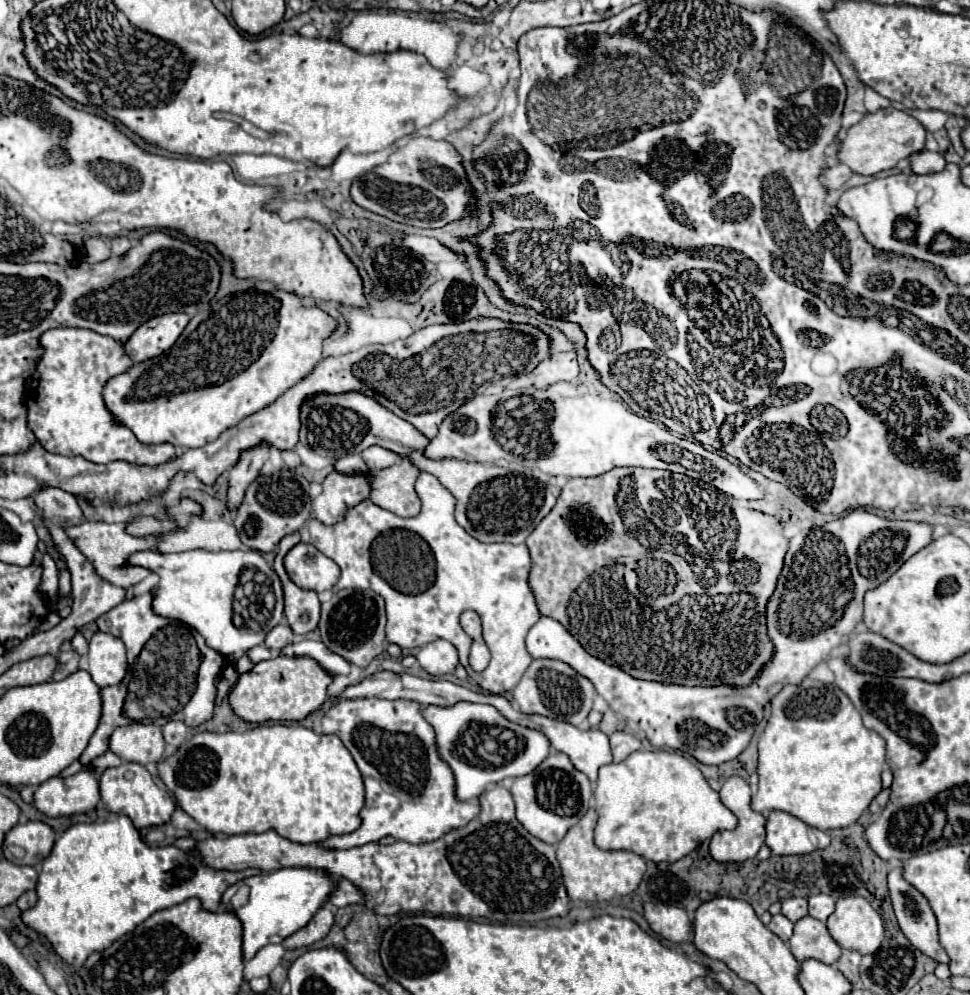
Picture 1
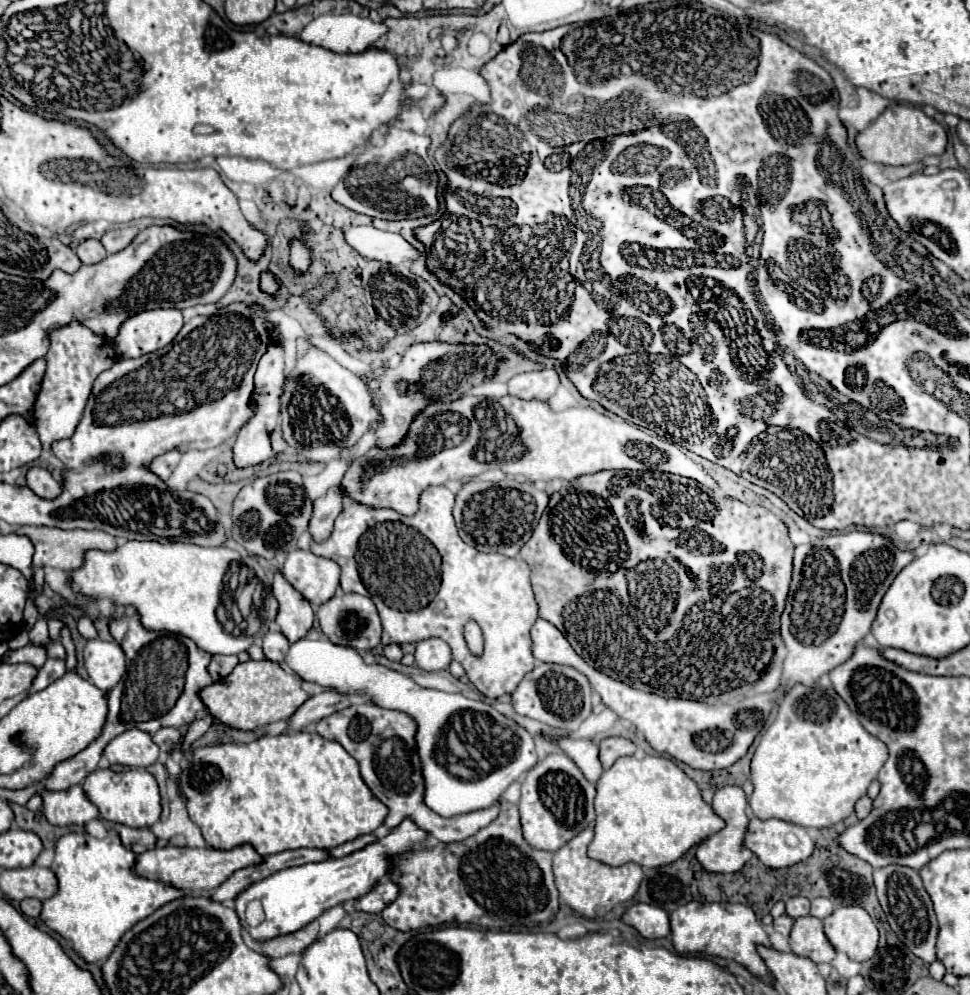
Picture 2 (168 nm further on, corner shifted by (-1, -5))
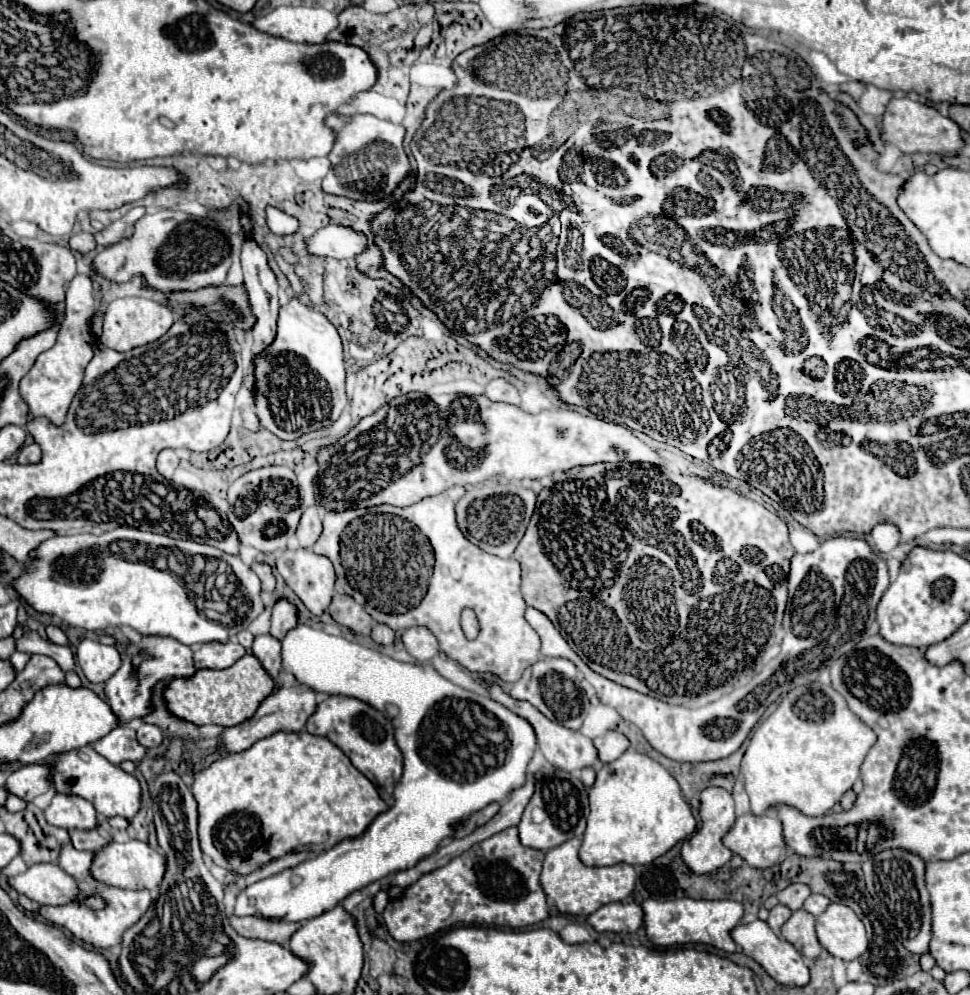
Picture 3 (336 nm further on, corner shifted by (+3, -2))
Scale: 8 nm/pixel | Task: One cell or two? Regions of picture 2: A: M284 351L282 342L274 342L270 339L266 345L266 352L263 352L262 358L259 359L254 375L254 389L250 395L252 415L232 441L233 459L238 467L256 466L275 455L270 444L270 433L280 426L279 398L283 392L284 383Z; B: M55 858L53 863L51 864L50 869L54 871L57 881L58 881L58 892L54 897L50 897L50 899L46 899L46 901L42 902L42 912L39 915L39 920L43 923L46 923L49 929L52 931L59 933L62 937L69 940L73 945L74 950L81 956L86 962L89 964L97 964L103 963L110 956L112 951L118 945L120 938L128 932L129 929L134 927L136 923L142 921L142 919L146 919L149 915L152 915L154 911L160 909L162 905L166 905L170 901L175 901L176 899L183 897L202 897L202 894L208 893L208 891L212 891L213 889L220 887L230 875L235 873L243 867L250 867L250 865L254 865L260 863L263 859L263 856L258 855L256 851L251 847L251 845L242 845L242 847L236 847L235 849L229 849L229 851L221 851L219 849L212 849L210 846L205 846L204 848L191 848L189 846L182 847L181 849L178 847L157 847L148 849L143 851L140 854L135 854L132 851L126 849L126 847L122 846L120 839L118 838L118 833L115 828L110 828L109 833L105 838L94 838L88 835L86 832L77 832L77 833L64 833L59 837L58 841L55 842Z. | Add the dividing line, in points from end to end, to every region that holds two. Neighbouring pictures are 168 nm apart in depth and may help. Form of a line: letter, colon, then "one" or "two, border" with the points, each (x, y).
A: one
B: two, border (137, 854), (131, 866), (132, 871), (139, 876), (175, 886), (184, 896)

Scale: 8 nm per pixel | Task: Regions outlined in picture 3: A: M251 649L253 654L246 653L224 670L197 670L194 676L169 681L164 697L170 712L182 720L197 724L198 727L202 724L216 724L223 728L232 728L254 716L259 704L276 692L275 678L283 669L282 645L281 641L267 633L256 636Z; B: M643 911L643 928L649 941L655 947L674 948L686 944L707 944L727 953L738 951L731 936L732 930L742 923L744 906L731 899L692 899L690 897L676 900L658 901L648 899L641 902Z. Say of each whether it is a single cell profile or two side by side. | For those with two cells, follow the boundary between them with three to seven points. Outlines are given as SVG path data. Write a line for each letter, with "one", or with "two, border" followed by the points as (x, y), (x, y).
A: two, border (252, 655), (262, 667), (274, 679)
B: one

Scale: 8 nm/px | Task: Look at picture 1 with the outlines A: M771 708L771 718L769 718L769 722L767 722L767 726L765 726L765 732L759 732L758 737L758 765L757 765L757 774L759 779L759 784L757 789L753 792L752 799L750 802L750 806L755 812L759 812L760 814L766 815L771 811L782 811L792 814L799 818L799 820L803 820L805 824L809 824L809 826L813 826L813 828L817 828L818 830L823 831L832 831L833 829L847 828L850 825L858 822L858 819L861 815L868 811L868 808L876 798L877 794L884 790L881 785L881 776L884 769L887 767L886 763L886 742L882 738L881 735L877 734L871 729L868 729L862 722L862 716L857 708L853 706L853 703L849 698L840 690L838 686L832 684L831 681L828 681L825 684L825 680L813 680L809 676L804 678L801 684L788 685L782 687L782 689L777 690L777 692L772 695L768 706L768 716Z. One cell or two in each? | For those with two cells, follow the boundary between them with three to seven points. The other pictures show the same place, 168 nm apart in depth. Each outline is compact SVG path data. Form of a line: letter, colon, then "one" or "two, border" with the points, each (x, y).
A: one

